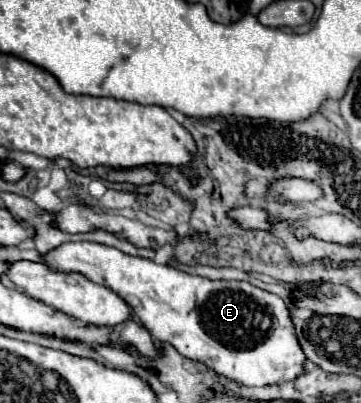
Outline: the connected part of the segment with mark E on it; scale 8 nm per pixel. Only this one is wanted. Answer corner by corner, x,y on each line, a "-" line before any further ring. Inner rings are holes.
80,241
80,243
64,243
58,249
44,255
44,263
56,271
78,271
90,281
112,289
118,297
122,297
132,313
146,325
146,329
154,335
154,339
170,343
178,353
198,363
204,363
212,371
232,381
238,381
248,387
274,385
294,381
304,375
304,351
296,341
296,331
292,329
290,303
282,297
258,289
246,281
210,281
198,275
188,275
168,265
158,265
150,259
126,255
114,247
106,247
100,243

